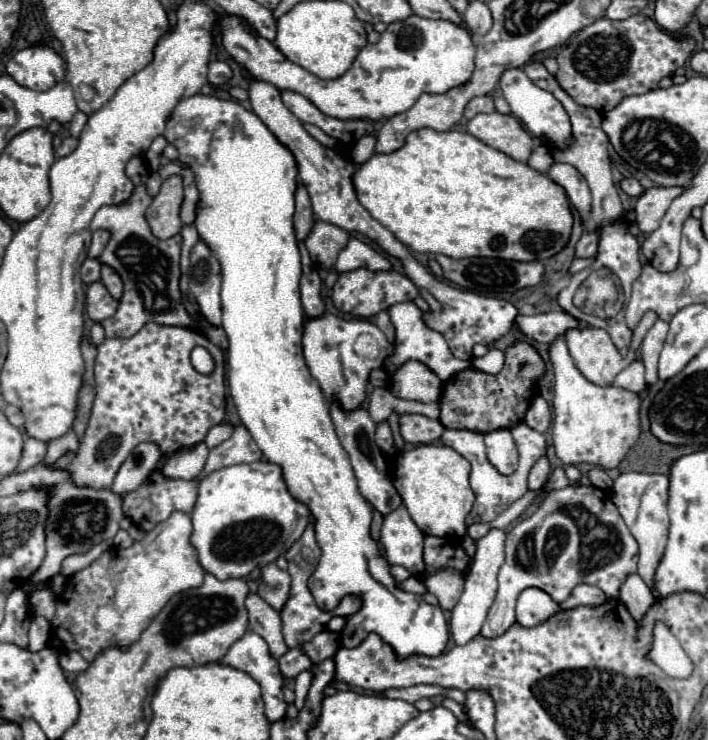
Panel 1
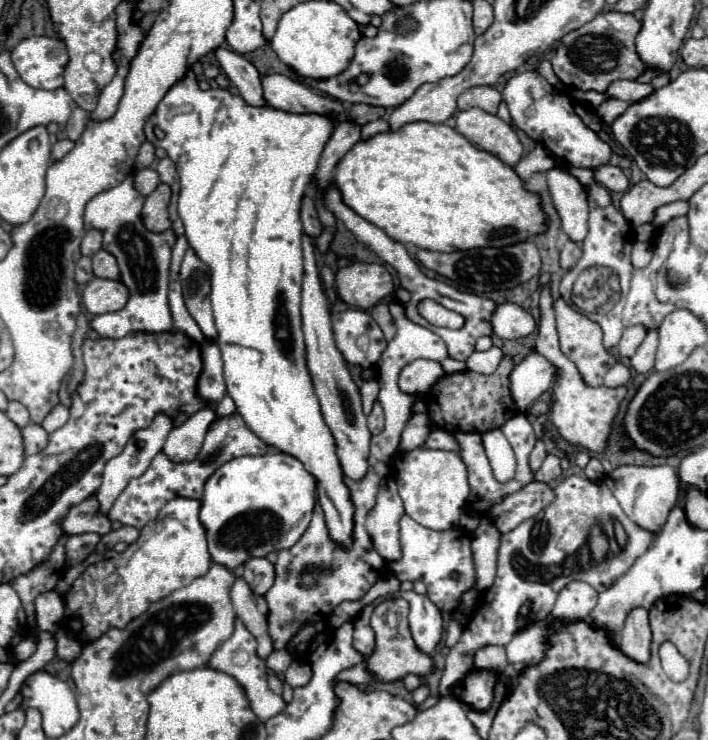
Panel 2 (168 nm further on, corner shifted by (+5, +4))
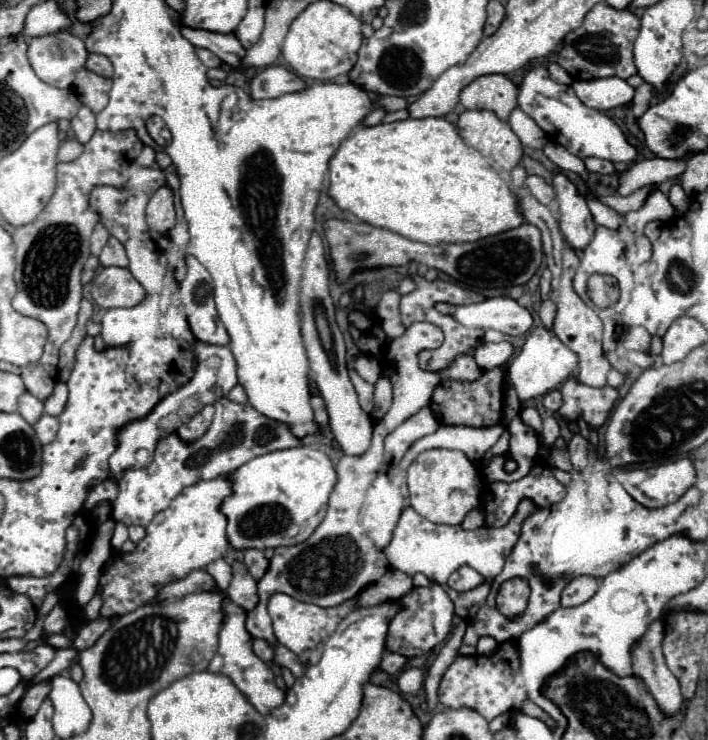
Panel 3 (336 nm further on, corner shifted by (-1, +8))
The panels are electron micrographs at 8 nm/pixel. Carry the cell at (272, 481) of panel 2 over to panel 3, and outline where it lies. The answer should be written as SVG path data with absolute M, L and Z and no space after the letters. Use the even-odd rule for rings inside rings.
M299 445L291 449L281 449L275 453L253 457L251 461L243 463L239 469L227 475L231 481L231 495L223 499L221 513L227 517L227 539L233 549L267 549L267 547L279 547L279 545L297 545L305 541L315 527L321 523L327 511L327 499L333 491L333 485L337 481L335 469L329 461L329 457L311 445Z

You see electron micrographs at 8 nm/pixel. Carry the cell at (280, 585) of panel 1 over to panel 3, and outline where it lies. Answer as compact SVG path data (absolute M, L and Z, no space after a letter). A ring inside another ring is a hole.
M247 549L245 551L245 565L247 565L249 573L255 577L255 581L259 581L259 577L263 577L263 573L267 571L269 559L263 555L263 551Z

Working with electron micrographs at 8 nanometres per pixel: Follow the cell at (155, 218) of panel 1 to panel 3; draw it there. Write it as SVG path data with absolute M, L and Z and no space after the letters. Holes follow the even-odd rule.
M171 187L157 189L147 203L147 225L153 231L167 233L175 227L175 209L173 209L173 191Z

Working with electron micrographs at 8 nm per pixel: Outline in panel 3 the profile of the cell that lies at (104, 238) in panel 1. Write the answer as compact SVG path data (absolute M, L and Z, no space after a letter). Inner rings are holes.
M97 223L97 227L93 229L93 235L91 235L91 253L99 255L101 249L103 249L103 245L107 243L107 239L109 239L107 229L101 223Z

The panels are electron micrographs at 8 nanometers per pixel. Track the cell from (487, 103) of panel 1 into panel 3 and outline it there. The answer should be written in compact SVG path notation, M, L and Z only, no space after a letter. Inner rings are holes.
M483 75L461 91L461 103L465 109L489 109L499 119L507 119L517 107L517 93L519 89L507 77Z

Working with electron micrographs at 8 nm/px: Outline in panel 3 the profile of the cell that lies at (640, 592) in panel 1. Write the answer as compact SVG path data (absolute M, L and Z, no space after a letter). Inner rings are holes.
M653 621L647 633L637 641L633 649L633 673L645 681L651 695L657 699L659 707L667 715L675 715L679 713L683 699L679 691L679 681L665 665L661 653L661 641L663 641L663 623Z

